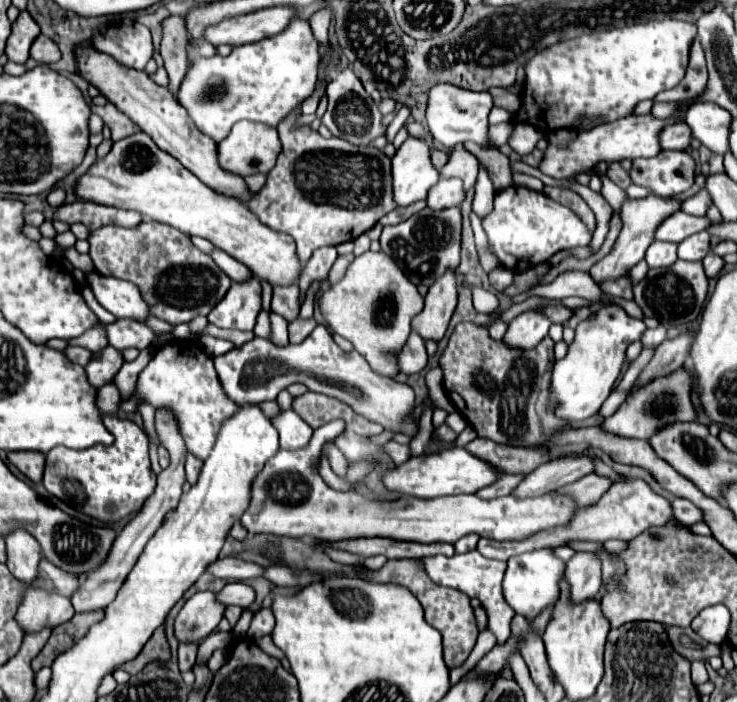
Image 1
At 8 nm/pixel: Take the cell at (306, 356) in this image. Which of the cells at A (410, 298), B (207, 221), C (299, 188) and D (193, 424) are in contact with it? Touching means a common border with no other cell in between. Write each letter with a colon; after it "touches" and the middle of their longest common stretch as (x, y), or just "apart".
A: touches (370, 365)
B: apart
C: apart
D: touches (222, 384)

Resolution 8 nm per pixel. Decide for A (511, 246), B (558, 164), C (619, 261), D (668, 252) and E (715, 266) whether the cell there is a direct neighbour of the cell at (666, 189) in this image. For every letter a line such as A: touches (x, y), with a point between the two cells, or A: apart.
A: apart
B: touches (648, 157)
C: touches (662, 197)
D: apart
E: apart

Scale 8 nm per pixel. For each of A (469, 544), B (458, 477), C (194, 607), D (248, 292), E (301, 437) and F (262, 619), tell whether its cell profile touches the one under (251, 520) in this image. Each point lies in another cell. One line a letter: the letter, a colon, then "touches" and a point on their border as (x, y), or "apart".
A: touches (466, 534)
B: touches (438, 496)
C: apart
D: apart
E: touches (299, 447)
F: apart

